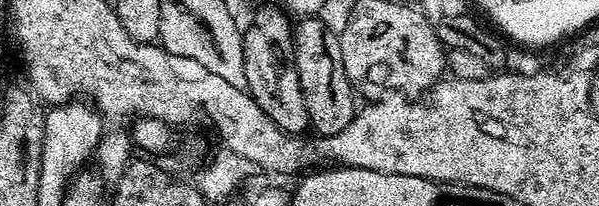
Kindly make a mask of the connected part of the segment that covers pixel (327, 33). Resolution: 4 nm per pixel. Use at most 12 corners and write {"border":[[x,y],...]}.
{"border":[[319,16],[292,47],[311,129],[334,136],[358,113],[340,35]]}

